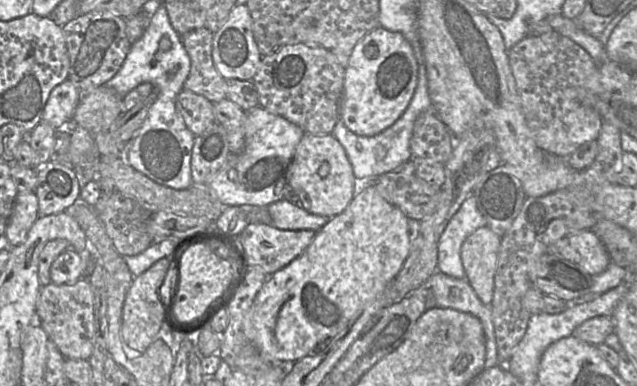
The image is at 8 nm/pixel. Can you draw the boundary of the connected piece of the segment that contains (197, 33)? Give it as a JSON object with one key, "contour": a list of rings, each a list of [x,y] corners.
{"contour":[[[205,28],[194,29],[181,36],[190,58],[190,72],[183,89],[215,103],[227,99],[227,81],[213,63],[212,40],[213,32]]]}

